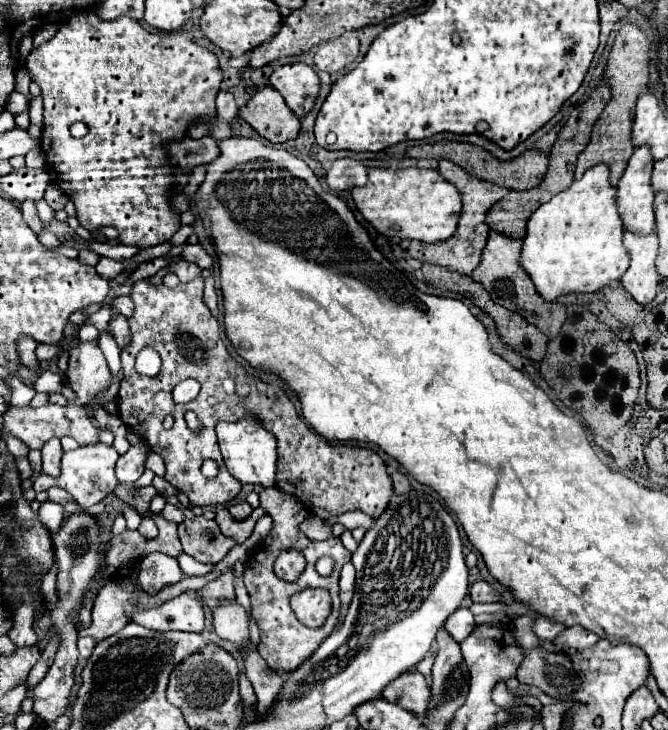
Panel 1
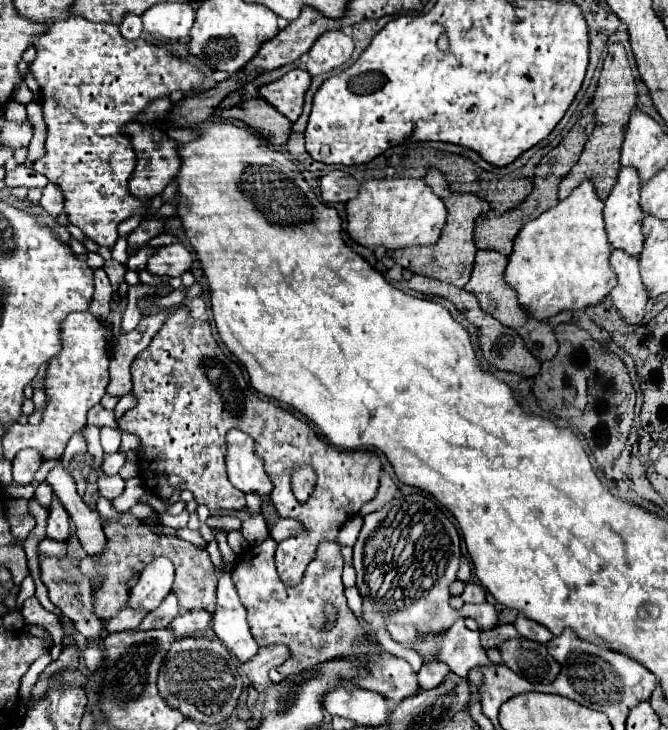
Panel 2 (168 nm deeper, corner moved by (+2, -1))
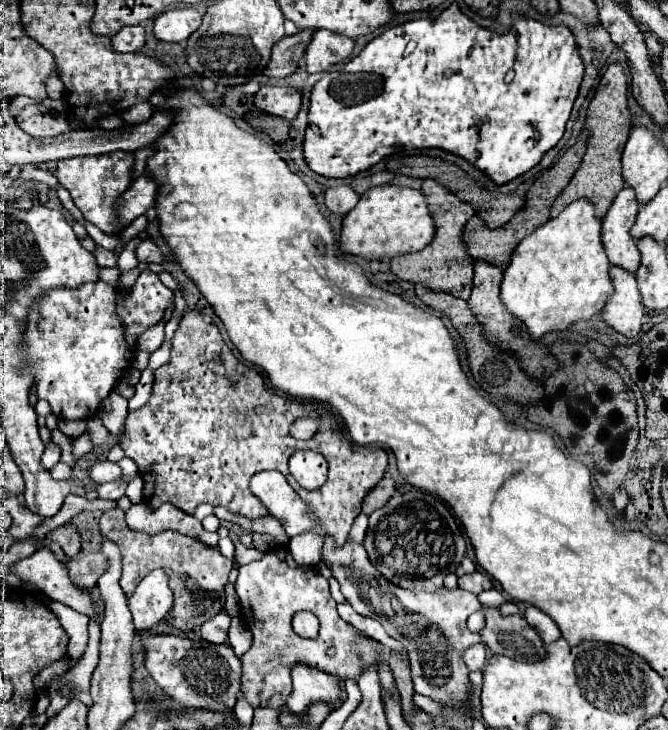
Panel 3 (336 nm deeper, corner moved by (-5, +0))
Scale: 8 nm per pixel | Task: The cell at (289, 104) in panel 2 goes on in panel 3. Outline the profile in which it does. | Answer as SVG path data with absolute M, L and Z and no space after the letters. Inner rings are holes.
M261 87L255 95L257 109L293 121L301 109L301 91L295 87Z

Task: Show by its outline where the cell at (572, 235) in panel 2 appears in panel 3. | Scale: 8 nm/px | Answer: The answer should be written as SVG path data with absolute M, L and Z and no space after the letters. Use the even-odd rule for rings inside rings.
M577 199L515 247L511 265L503 273L501 299L529 327L531 339L539 339L549 331L561 331L575 321L591 319L603 309L603 303L615 291L609 267L595 205L589 199Z

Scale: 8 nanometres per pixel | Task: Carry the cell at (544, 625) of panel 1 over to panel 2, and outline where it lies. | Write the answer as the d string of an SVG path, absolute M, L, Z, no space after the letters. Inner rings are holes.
M522 614L516 618L514 626L516 626L520 636L524 636L528 640L534 640L534 642L540 642L540 644L546 644L546 642L550 642L554 638L554 634L548 628L540 626L538 622L534 622L534 620L530 620L530 618L522 616Z

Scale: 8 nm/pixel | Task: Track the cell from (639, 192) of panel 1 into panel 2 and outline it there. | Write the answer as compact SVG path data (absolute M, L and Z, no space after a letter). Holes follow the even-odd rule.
M622 168L618 182L604 202L604 224L608 244L620 248L630 256L642 252L644 236L640 236L642 212L640 212L640 178L634 168Z

